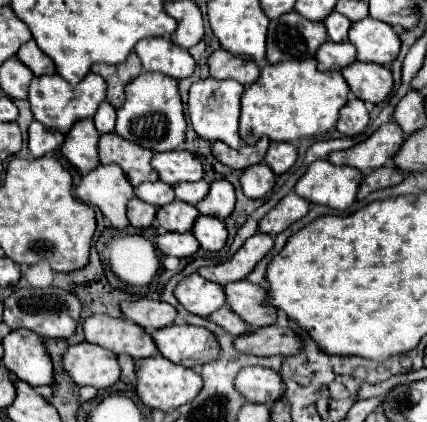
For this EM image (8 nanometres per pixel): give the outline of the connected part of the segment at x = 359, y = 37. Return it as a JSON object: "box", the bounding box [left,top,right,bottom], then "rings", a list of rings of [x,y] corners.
{"box":[349,16,401,66],"rings":[[[371,16],[351,26],[349,40],[355,44],[357,58],[361,62],[375,62],[381,66],[391,66],[401,46],[395,28]]]}

